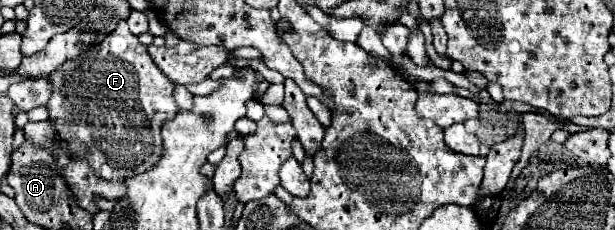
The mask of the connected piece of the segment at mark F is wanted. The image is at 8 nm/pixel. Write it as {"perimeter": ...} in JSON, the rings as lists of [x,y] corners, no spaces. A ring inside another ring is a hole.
{"perimeter":[[[121,20],[103,42],[95,44],[87,56],[65,62],[49,80],[53,80],[53,100],[47,104],[49,118],[55,118],[57,136],[65,142],[65,146],[49,146],[49,150],[59,156],[57,168],[61,168],[61,176],[65,176],[81,208],[95,214],[97,206],[93,196],[103,196],[107,200],[125,196],[123,180],[137,172],[145,172],[145,168],[151,168],[157,156],[161,156],[161,124],[177,114],[177,102],[173,100],[175,84],[153,64],[147,46],[129,32],[125,20]]]}

